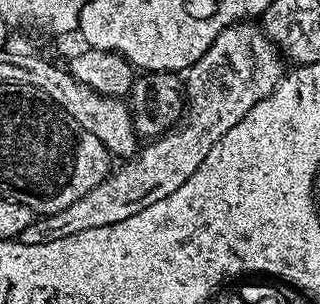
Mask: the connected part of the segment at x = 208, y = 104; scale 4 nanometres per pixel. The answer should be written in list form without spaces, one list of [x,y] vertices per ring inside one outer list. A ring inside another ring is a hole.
[[[252,21],[237,22],[223,32],[219,32],[211,48],[207,48],[207,52],[198,62],[190,66],[184,75],[187,105],[184,107],[183,117],[179,124],[160,137],[146,141],[132,158],[122,161],[118,170],[116,167],[100,184],[91,188],[87,196],[79,196],[75,204],[70,204],[54,214],[34,217],[33,222],[27,224],[27,228],[23,228],[20,242],[51,244],[51,240],[63,240],[63,236],[75,236],[79,232],[87,232],[87,228],[107,228],[111,224],[119,224],[119,220],[127,220],[127,216],[135,216],[143,212],[143,208],[151,208],[151,204],[159,200],[167,200],[167,196],[171,196],[175,188],[183,188],[183,184],[191,180],[195,168],[199,168],[199,164],[207,160],[207,152],[211,152],[211,148],[219,144],[221,137],[231,132],[231,128],[235,128],[235,124],[239,124],[239,120],[243,120],[243,116],[247,116],[247,112],[251,112],[251,108],[255,108],[259,100],[271,94],[273,89],[281,83],[283,77],[281,60],[283,61],[281,50],[273,45],[272,40],[266,38],[262,27]]]

